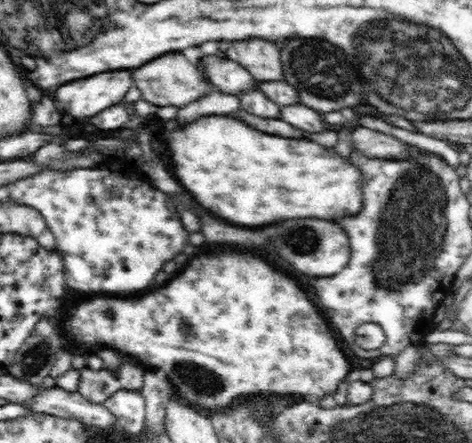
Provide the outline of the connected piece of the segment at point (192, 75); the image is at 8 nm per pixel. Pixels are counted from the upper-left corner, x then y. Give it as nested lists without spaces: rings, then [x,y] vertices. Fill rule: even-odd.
[[[178,52],[162,54],[133,69],[133,80],[141,91],[142,99],[158,107],[171,105],[180,108],[215,90],[213,83],[205,77],[205,73]]]

